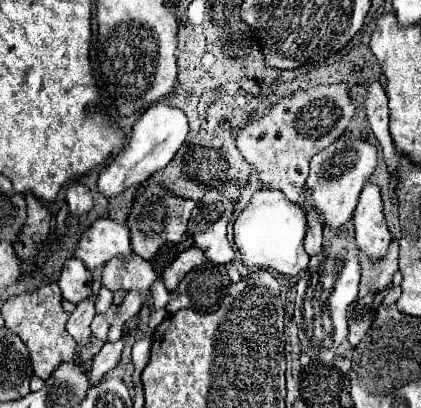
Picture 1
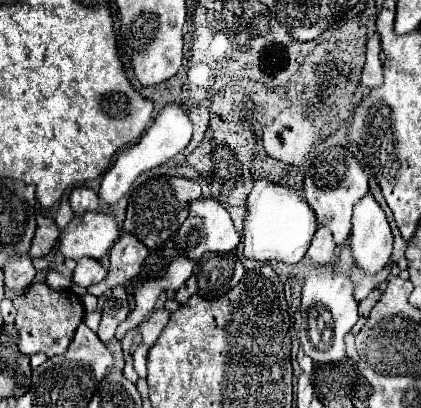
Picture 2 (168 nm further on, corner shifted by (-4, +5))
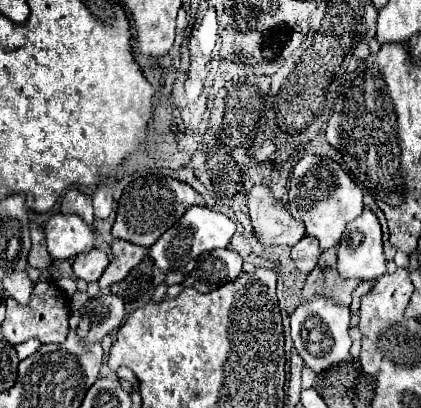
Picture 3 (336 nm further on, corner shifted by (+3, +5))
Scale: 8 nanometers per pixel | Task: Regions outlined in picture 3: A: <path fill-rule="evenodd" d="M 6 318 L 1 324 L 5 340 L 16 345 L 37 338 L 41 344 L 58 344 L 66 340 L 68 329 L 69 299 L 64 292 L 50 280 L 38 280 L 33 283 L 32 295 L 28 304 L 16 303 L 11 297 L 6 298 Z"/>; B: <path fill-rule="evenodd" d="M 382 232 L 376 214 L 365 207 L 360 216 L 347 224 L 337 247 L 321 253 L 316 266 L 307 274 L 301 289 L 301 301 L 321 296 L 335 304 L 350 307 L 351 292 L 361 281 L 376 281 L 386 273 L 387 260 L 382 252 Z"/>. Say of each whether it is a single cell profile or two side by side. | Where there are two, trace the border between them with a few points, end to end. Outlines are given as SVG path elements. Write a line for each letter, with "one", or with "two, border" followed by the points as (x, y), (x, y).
A: one
B: two, border (337, 247), (336, 272), (342, 277), (359, 278), (361, 280)

